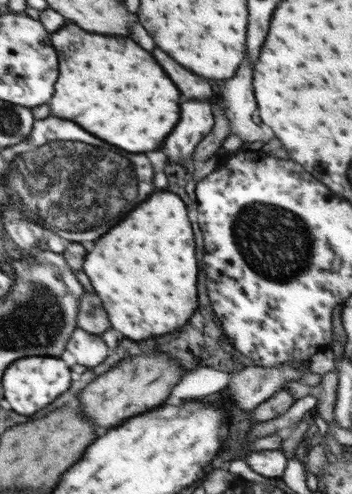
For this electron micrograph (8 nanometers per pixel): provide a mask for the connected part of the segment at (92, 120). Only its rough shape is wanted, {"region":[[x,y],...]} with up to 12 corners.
{"region":[[70,22],[50,114],[126,152],[160,146],[180,94],[126,36]]}

